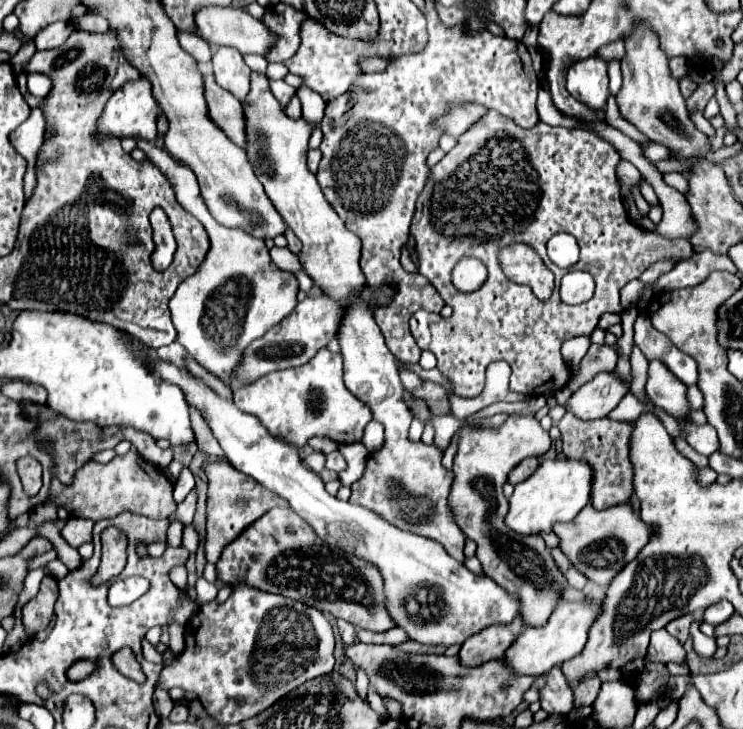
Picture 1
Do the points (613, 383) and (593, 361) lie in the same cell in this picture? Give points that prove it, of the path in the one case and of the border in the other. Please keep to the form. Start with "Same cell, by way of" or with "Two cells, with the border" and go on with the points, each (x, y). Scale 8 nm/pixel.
Two cells, with the border (574, 391), (578, 390), (584, 383), (591, 381), (594, 375), (597, 375), (600, 371), (614, 370)

